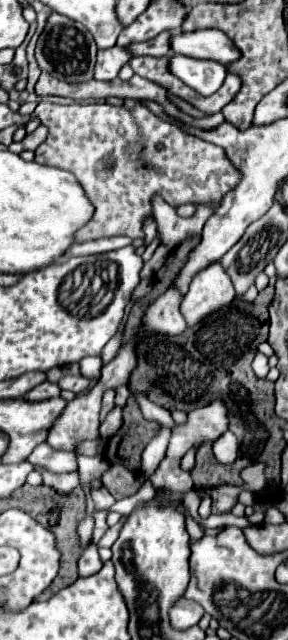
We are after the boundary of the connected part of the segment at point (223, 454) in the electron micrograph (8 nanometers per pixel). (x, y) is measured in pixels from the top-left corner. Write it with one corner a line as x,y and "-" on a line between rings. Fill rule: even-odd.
224,432
216,442
214,442
214,456
222,464
230,464
238,456
238,440
232,432

